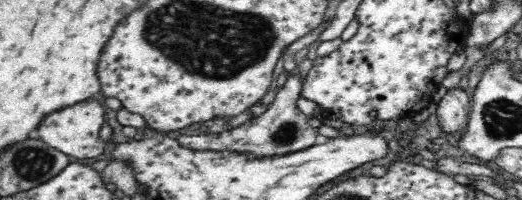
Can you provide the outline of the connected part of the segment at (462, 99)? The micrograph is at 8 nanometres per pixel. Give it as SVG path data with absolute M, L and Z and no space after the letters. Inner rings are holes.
M451 89L436 104L437 125L447 135L459 135L465 132L470 115L470 94L460 89Z

